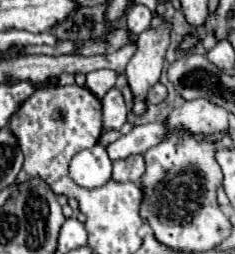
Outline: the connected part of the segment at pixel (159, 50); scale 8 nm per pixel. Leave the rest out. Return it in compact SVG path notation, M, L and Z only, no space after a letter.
M153 17L151 29L137 37L137 53L127 65L127 85L133 95L133 115L147 111L147 93L159 81L169 47L169 23L163 17Z

